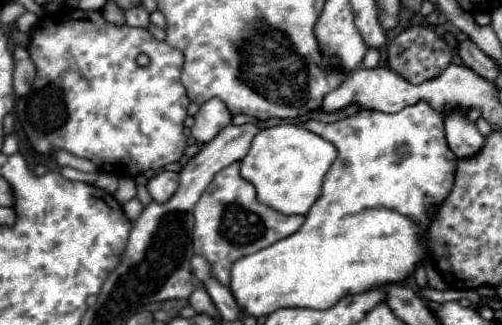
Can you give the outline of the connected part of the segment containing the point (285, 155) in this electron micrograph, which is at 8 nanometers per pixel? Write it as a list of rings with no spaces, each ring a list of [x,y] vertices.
[[[287,123],[261,129],[255,135],[249,153],[241,161],[241,175],[255,185],[257,199],[263,205],[283,215],[307,215],[315,199],[321,195],[323,177],[335,159],[337,149],[333,143],[307,129]]]

